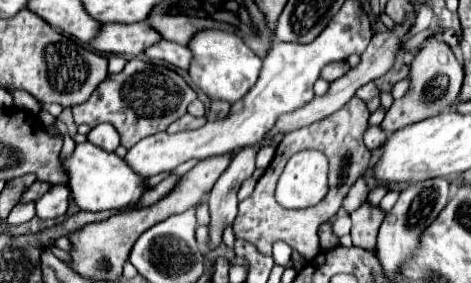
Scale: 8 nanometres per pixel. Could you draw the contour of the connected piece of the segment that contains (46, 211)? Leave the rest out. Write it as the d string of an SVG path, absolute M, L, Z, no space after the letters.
M55 185L49 193L37 199L37 215L41 219L65 217L69 209L69 189L67 185Z

